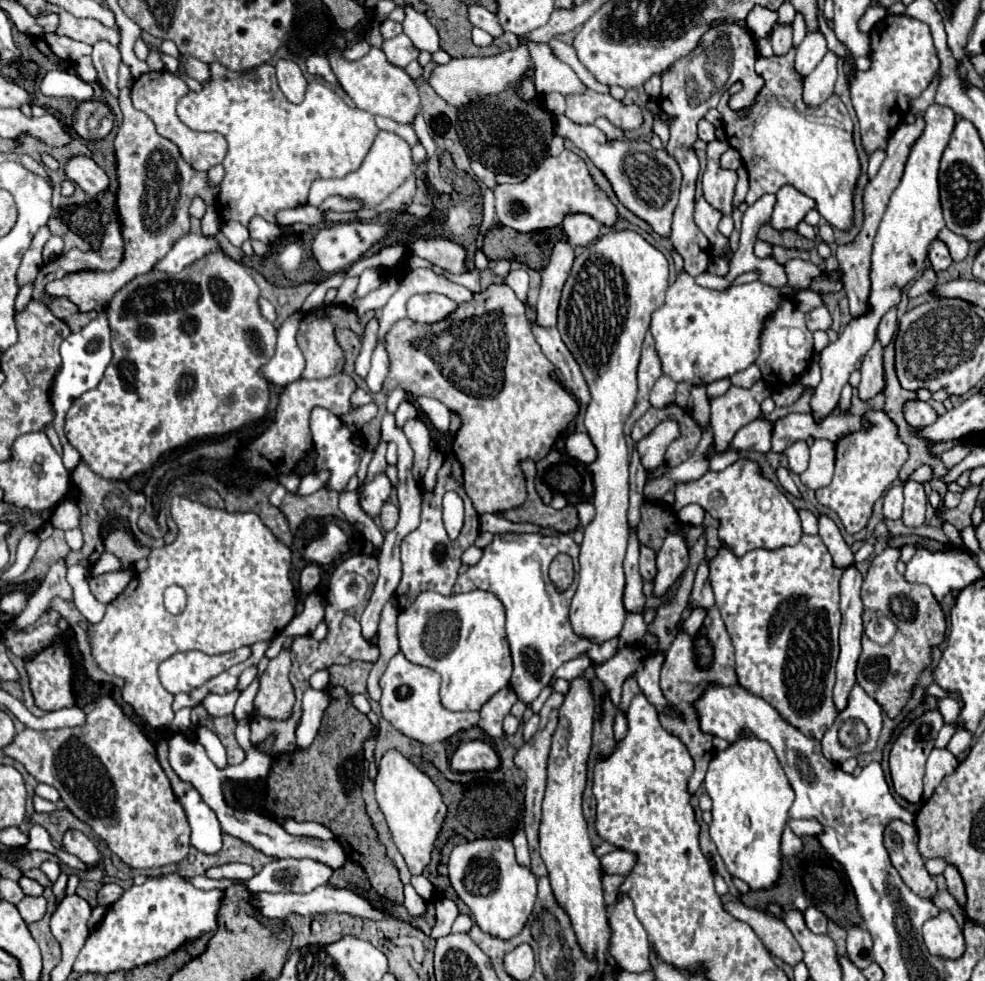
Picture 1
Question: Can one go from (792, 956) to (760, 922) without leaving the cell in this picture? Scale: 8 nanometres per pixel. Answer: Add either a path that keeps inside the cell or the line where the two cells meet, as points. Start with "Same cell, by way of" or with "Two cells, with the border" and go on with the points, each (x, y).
Same cell, by way of (775, 940)

